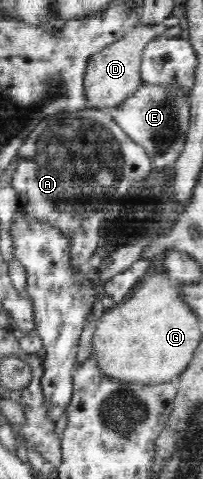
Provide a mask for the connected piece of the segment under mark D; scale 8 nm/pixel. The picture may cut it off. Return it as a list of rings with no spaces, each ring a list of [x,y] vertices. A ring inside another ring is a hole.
[[[139,22],[123,38],[89,57],[83,85],[89,108],[107,110],[119,107],[125,98],[137,91],[137,88],[142,85],[140,71],[143,49],[149,41],[163,35],[166,29],[167,27],[163,23],[143,24],[143,22]]]

